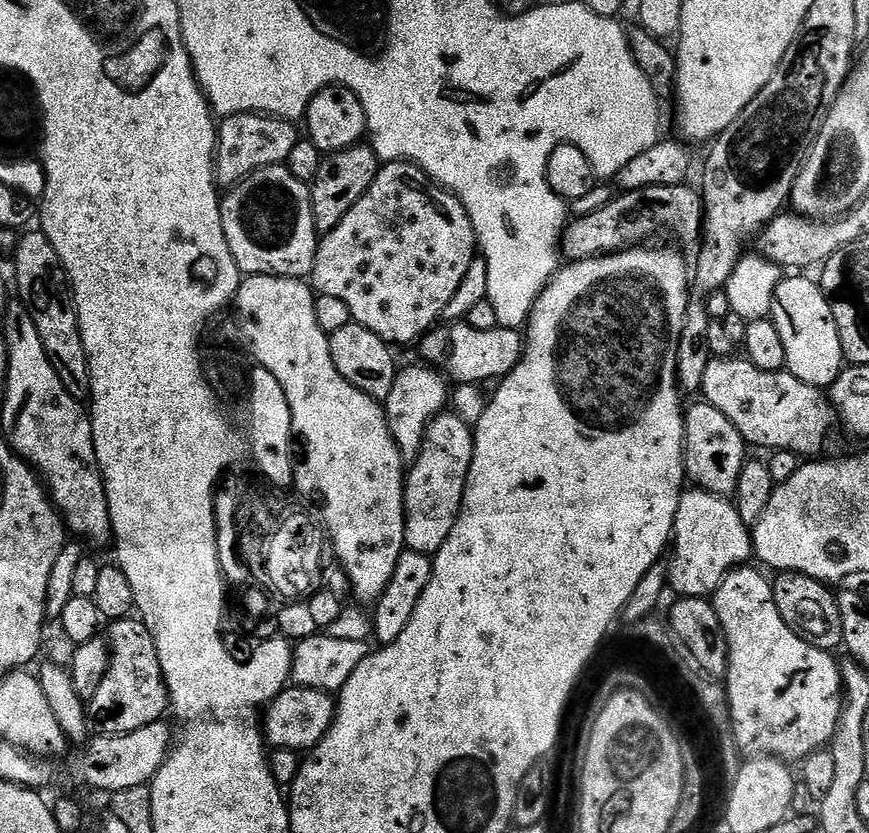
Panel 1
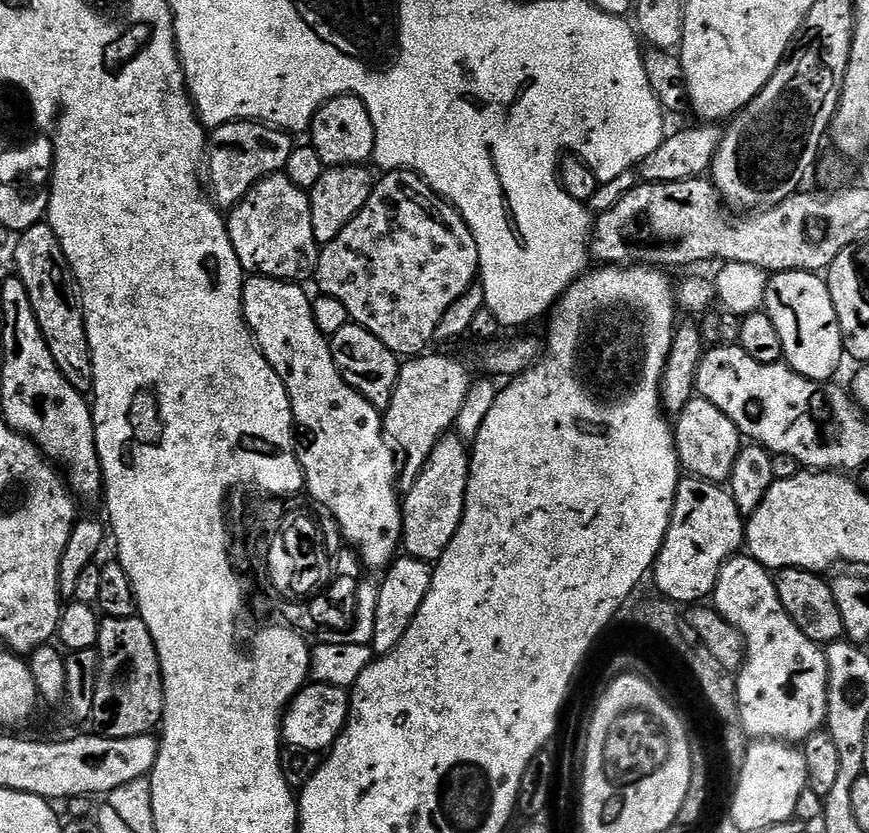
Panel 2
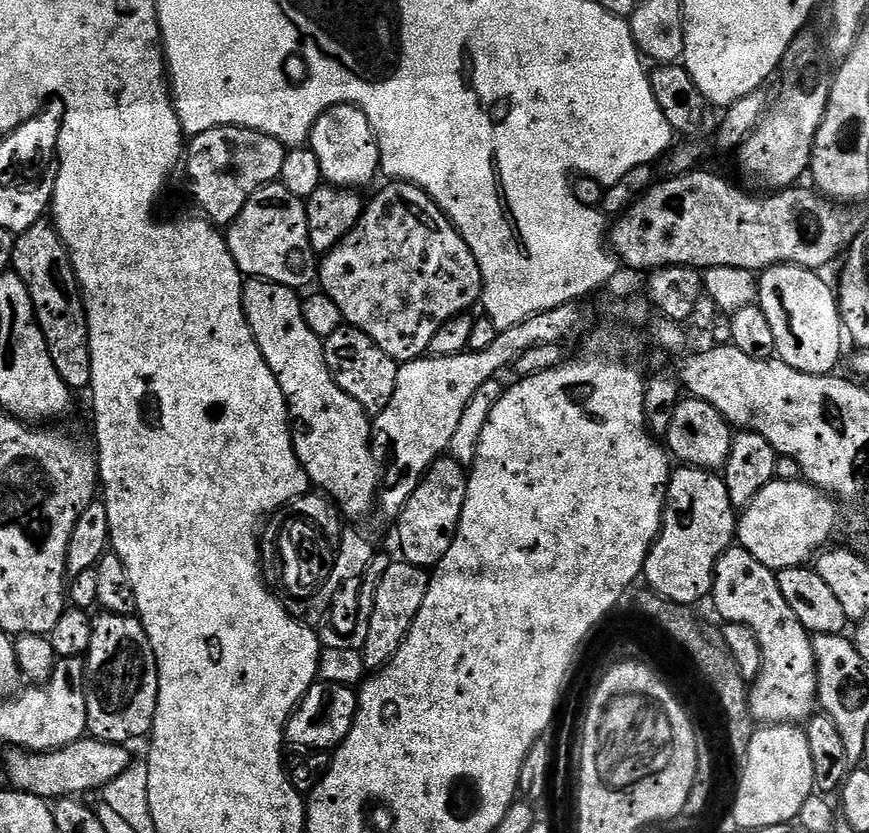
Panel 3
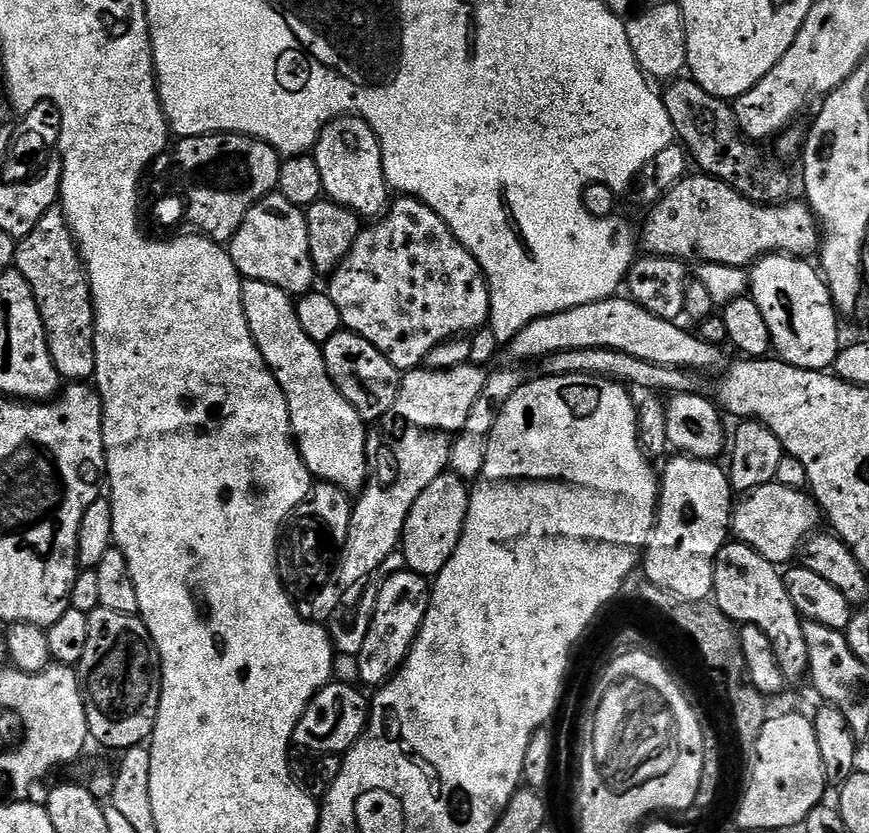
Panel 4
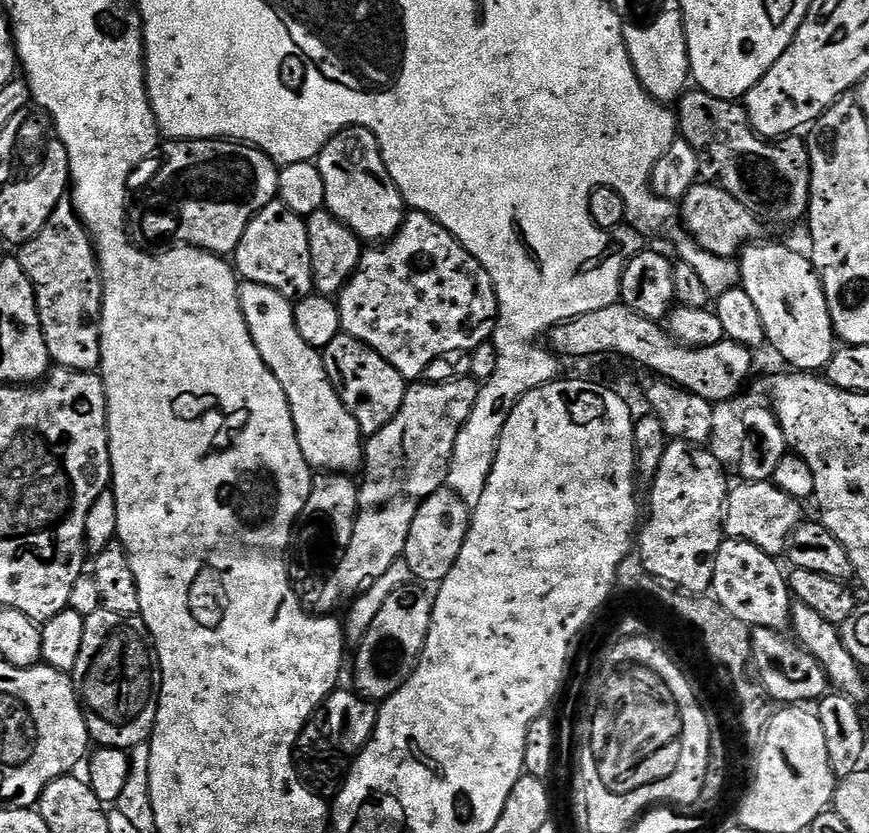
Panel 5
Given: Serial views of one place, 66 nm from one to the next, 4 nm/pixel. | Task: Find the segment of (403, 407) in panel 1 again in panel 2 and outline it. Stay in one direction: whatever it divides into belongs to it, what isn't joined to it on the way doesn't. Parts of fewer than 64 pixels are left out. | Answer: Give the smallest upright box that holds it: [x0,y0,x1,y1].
[382,355,474,493]

